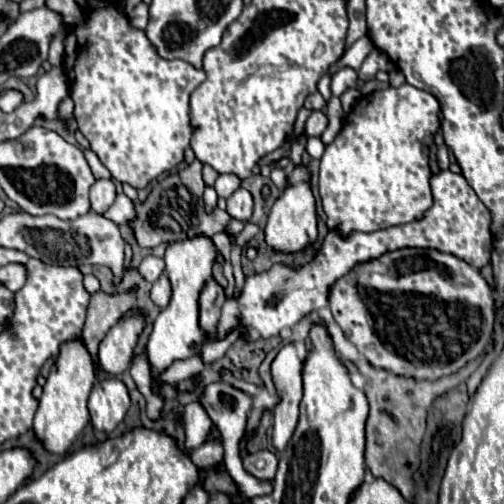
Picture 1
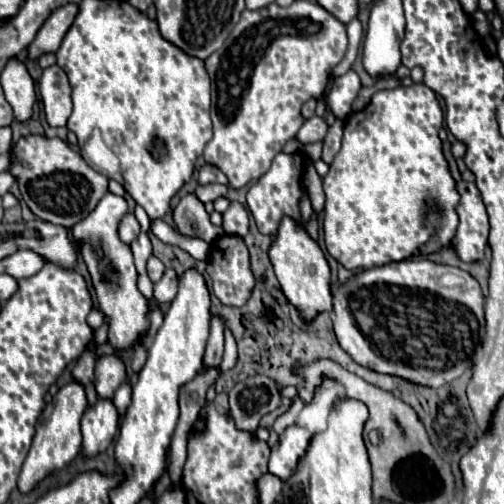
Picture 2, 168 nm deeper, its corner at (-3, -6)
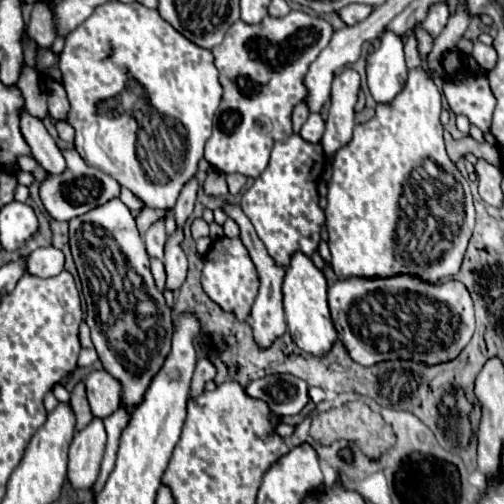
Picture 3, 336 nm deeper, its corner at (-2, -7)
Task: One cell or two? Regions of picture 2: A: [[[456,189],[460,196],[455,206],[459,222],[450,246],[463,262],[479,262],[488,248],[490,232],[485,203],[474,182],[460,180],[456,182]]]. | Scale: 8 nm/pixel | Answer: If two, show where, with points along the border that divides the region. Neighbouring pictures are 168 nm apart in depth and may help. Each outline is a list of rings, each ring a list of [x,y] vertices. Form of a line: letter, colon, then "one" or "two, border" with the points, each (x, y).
A: one

